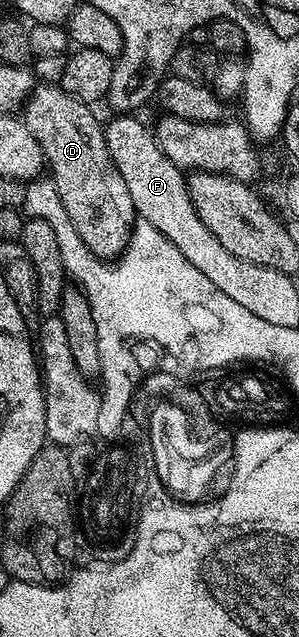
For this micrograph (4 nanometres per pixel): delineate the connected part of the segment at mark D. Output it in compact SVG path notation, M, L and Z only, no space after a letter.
M40 83L27 97L21 109L21 119L29 134L37 138L46 167L49 169L50 179L55 181L57 194L61 194L61 203L65 206L73 226L81 234L85 246L89 246L89 250L101 260L111 262L126 250L137 217L133 197L125 187L125 178L121 178L117 166L113 166L107 134L101 120L99 124L98 118L95 117L95 110L83 100L73 98L73 94L69 94L58 83Z

